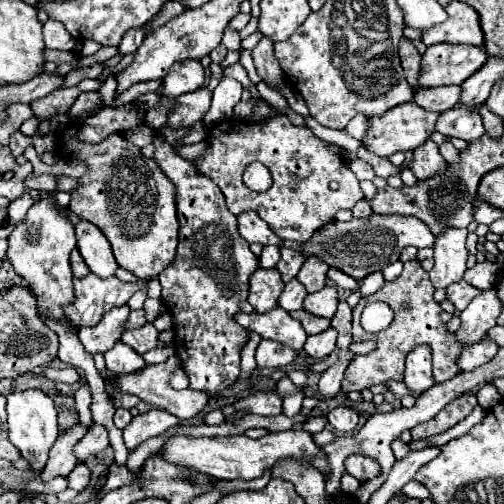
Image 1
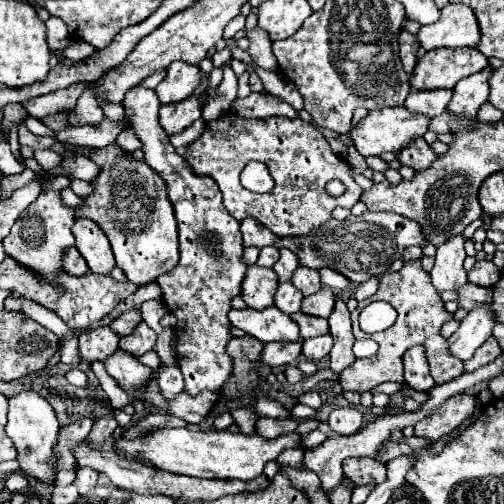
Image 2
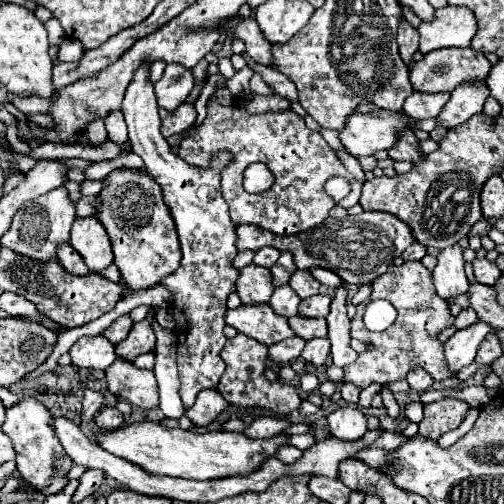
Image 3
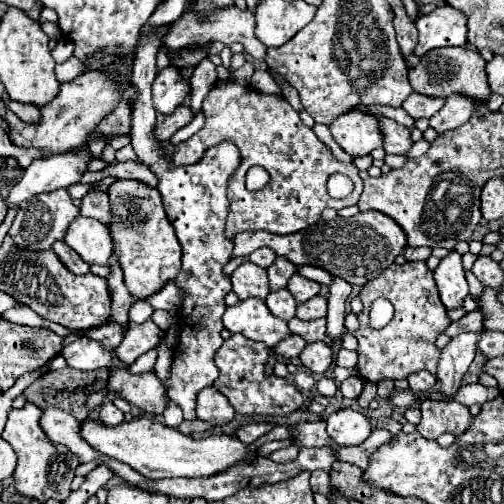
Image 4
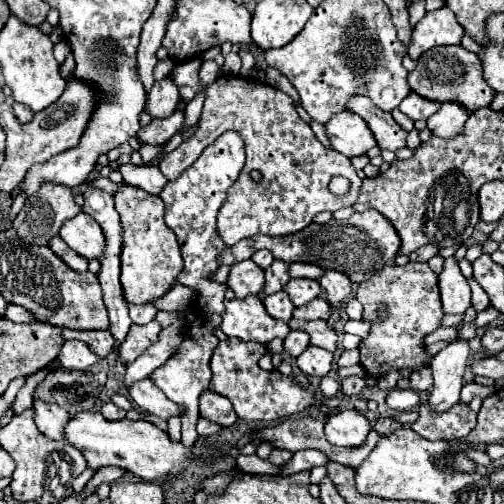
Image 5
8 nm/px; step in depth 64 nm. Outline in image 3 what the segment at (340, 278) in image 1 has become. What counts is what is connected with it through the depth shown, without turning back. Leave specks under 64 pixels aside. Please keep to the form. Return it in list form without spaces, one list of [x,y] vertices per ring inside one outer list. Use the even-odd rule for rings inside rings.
[[[314,268],[312,270],[312,276],[324,284],[324,286],[330,286],[330,288],[340,288],[344,284],[344,280],[340,280],[340,276],[336,276],[332,270],[326,270],[326,268]]]

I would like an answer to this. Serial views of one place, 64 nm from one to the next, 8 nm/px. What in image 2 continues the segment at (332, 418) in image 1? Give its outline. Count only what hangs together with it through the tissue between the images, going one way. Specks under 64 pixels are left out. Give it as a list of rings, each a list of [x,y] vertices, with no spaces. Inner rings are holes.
[[[334,408],[330,412],[328,424],[336,434],[350,436],[362,428],[362,412],[356,408]]]

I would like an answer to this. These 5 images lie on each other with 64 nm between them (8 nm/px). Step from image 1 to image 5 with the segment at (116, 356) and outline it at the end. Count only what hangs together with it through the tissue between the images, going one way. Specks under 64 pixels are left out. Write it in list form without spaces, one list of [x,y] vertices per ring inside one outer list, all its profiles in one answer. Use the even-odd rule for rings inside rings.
[[[144,378],[144,380],[138,380],[136,384],[128,386],[126,388],[126,394],[128,398],[138,406],[142,408],[144,412],[150,412],[154,416],[160,416],[160,418],[170,418],[174,414],[180,414],[180,406],[176,406],[174,402],[170,402],[164,392],[160,388],[156,388],[156,384],[150,380],[150,378]]]

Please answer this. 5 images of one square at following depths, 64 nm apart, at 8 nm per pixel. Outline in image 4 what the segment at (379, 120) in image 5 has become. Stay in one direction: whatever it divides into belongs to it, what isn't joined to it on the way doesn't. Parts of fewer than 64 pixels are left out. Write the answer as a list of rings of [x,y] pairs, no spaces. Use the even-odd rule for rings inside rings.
[[[378,116],[382,128],[384,128],[384,134],[386,134],[386,142],[384,142],[384,150],[386,154],[398,154],[398,156],[406,156],[412,148],[412,138],[410,138],[410,130],[406,126],[400,126],[396,124],[394,120],[390,118],[384,118],[384,116]]]

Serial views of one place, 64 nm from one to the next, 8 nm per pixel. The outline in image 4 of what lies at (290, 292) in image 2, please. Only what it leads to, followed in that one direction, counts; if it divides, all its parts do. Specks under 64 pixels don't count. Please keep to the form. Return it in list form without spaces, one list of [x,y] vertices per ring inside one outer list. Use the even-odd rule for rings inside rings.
[[[282,288],[282,290],[276,290],[276,292],[270,292],[268,298],[266,298],[266,306],[270,308],[270,312],[282,320],[292,320],[294,314],[296,314],[296,300],[294,296],[290,294],[288,288]]]

